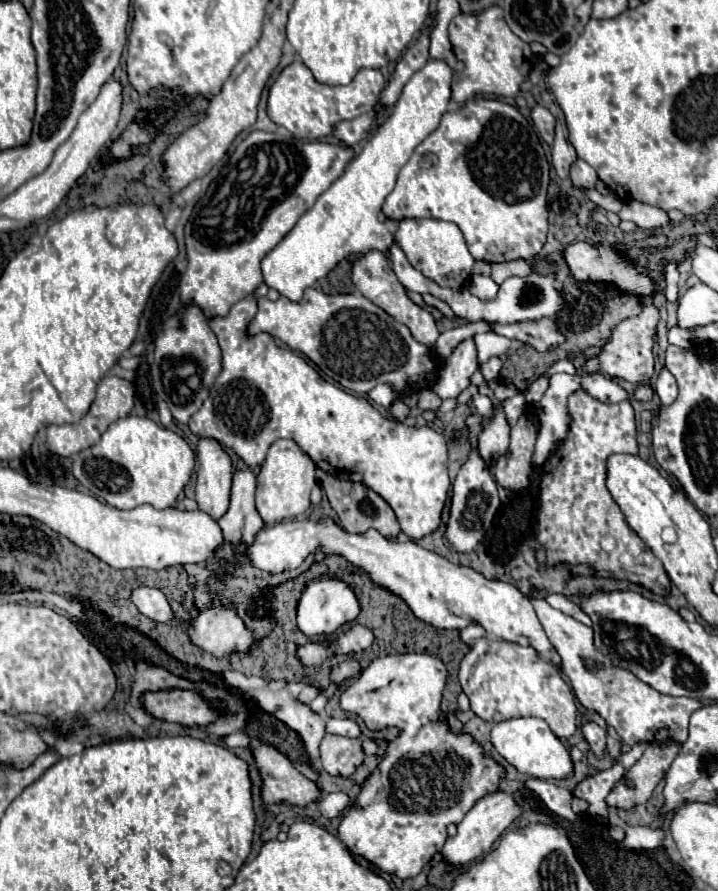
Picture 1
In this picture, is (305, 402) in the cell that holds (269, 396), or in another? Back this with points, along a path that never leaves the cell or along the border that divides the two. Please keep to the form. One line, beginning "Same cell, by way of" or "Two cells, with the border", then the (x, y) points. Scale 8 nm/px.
Same cell, by way of (298, 388)

